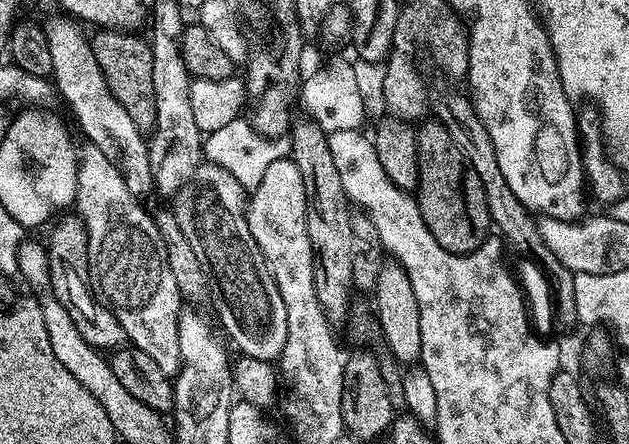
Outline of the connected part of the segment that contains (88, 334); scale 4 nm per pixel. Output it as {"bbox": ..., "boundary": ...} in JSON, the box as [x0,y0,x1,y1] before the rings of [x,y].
{"bbox":[47,214,126,350],"boundary":[[[76,214],[62,215],[57,225],[53,228],[53,233],[47,241],[47,253],[49,256],[49,287],[53,293],[53,297],[61,303],[63,310],[67,310],[67,314],[71,314],[71,322],[75,322],[75,327],[79,330],[79,334],[83,334],[83,339],[93,348],[98,350],[106,350],[105,348],[117,348],[113,350],[121,350],[126,347],[125,331],[123,326],[119,326],[119,322],[115,318],[115,314],[110,312],[104,304],[100,303],[96,296],[93,295],[89,286],[89,259],[87,258],[87,236],[85,234],[85,224],[82,223],[80,216]]]}

